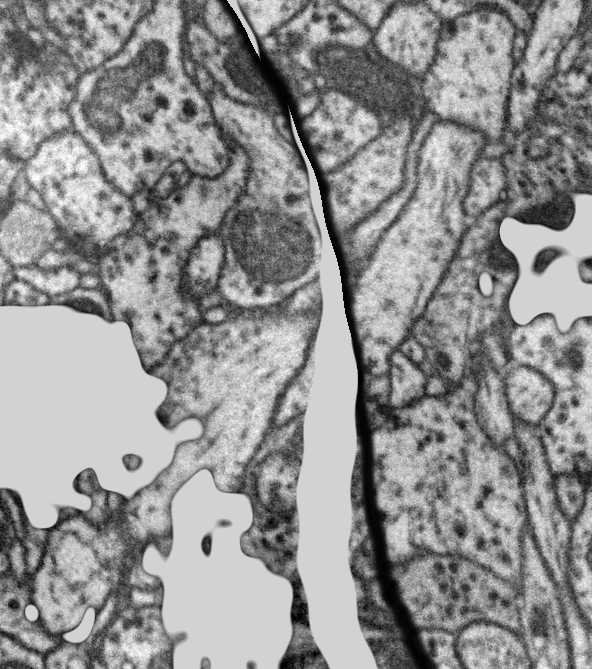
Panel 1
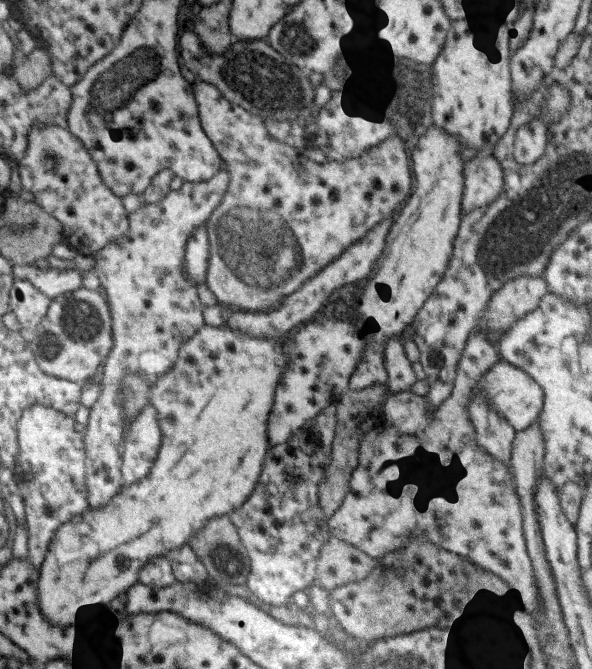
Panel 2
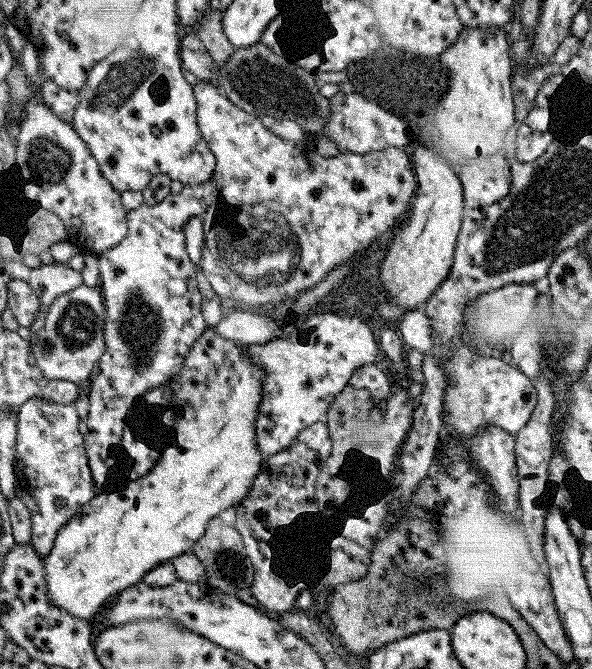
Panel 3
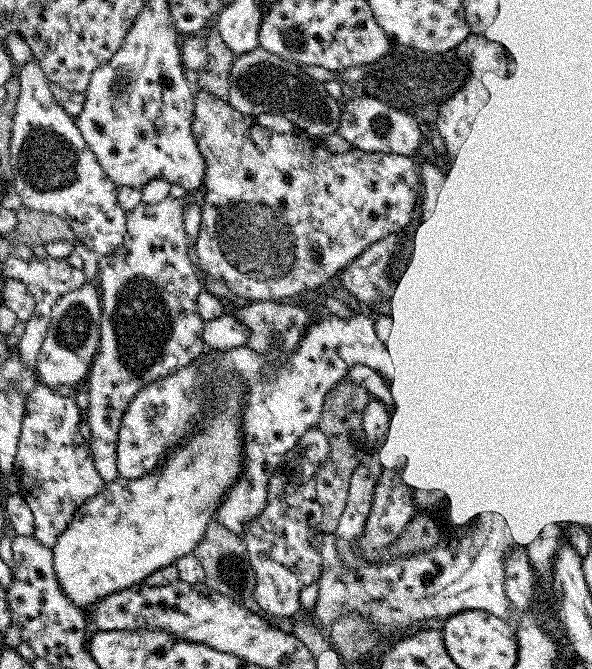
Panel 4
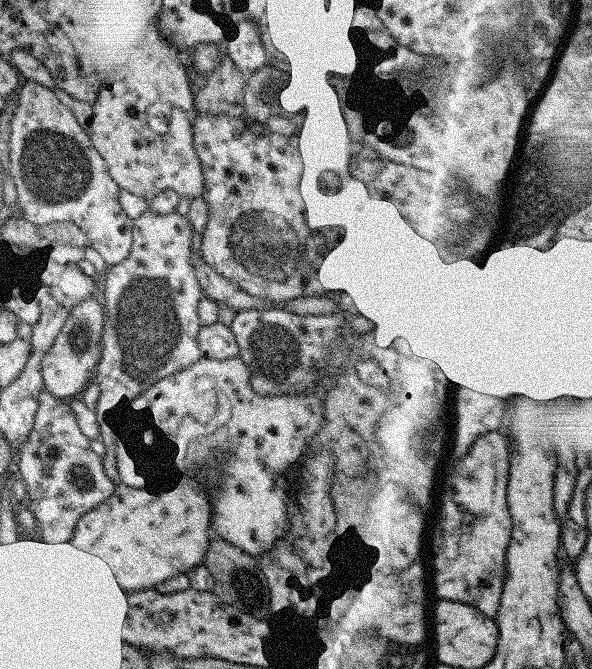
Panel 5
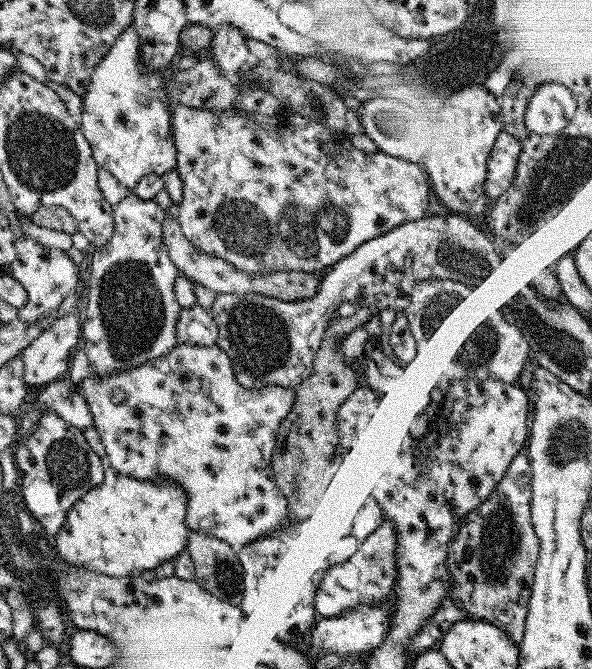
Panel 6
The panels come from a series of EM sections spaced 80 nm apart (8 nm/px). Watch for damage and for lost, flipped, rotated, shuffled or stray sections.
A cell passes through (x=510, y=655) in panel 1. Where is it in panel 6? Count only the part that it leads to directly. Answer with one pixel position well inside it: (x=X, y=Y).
(x=482, y=656)

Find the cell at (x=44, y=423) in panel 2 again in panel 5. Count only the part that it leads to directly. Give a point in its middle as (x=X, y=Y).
(x=64, y=478)

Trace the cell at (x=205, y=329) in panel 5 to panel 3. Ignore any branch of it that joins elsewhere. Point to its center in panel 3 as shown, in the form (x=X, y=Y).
(x=248, y=329)

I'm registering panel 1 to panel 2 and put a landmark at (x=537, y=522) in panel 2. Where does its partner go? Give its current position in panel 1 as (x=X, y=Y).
(x=535, y=525)

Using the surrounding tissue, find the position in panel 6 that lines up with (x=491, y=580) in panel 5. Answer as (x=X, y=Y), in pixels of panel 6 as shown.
(x=520, y=601)

